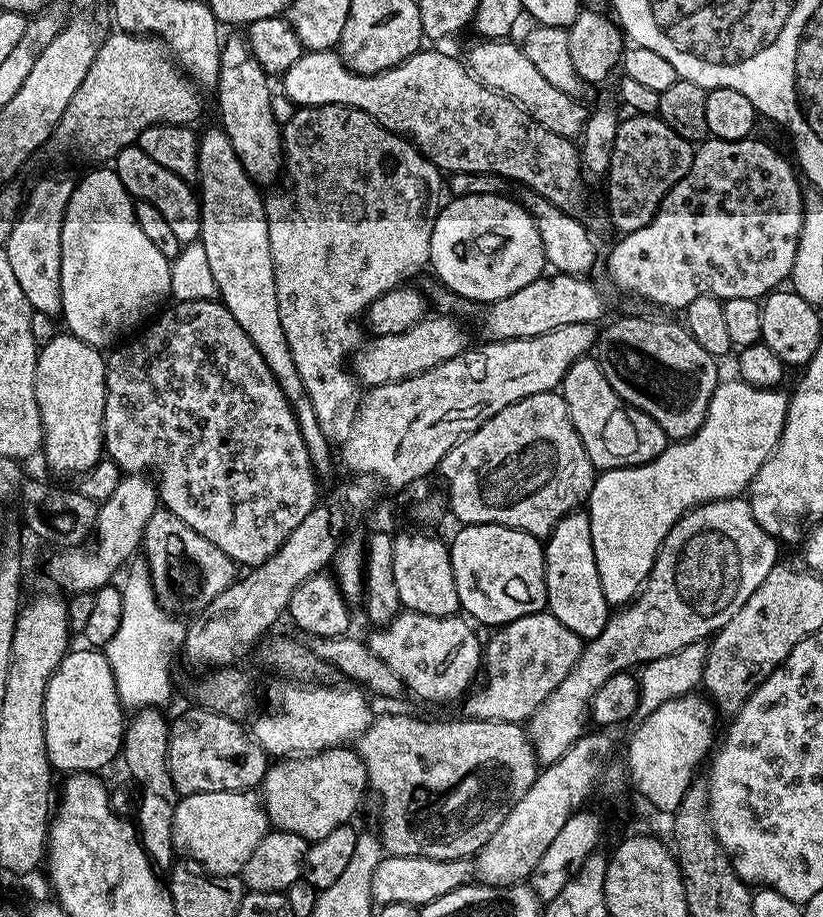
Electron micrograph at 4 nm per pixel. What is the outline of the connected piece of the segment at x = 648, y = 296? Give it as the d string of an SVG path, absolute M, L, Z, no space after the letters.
M709 138L695 149L696 157L690 166L690 170L680 181L666 194L666 198L660 203L660 208L654 214L654 218L642 230L623 233L620 241L608 252L608 276L612 284L620 292L629 292L640 300L649 300L660 308L677 308L683 310L688 307L694 298L703 296L717 296L719 300L726 301L730 298L754 298L760 300L770 292L777 291L780 284L789 279L794 266L794 254L798 254L798 238L802 234L802 218L804 217L805 193L800 192L801 177L794 167L793 161L788 160L780 152L775 152L768 144L763 144L757 138L746 140L718 140Z

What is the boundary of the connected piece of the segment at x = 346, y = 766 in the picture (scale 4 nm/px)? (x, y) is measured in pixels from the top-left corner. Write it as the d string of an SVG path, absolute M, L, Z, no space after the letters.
M337 746L313 756L280 758L269 763L262 785L262 803L273 829L298 834L311 842L326 838L338 826L349 823L368 791L362 758L351 747Z

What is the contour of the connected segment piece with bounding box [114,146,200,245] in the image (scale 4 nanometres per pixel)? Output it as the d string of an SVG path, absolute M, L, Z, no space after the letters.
M139 146L123 148L114 161L114 171L127 187L129 196L137 201L150 202L150 206L158 209L158 214L166 218L170 230L174 230L181 245L191 244L199 237L200 201L189 181L166 170L166 166L158 166L158 162L154 162L154 158L147 156Z

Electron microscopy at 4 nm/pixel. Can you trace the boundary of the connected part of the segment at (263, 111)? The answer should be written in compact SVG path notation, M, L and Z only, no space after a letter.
M243 35L223 41L220 50L220 73L214 89L216 104L220 107L219 127L230 138L234 154L242 162L246 174L257 185L265 186L282 172L282 128L272 113L274 95L268 89L270 76L264 72L254 54L248 49Z

